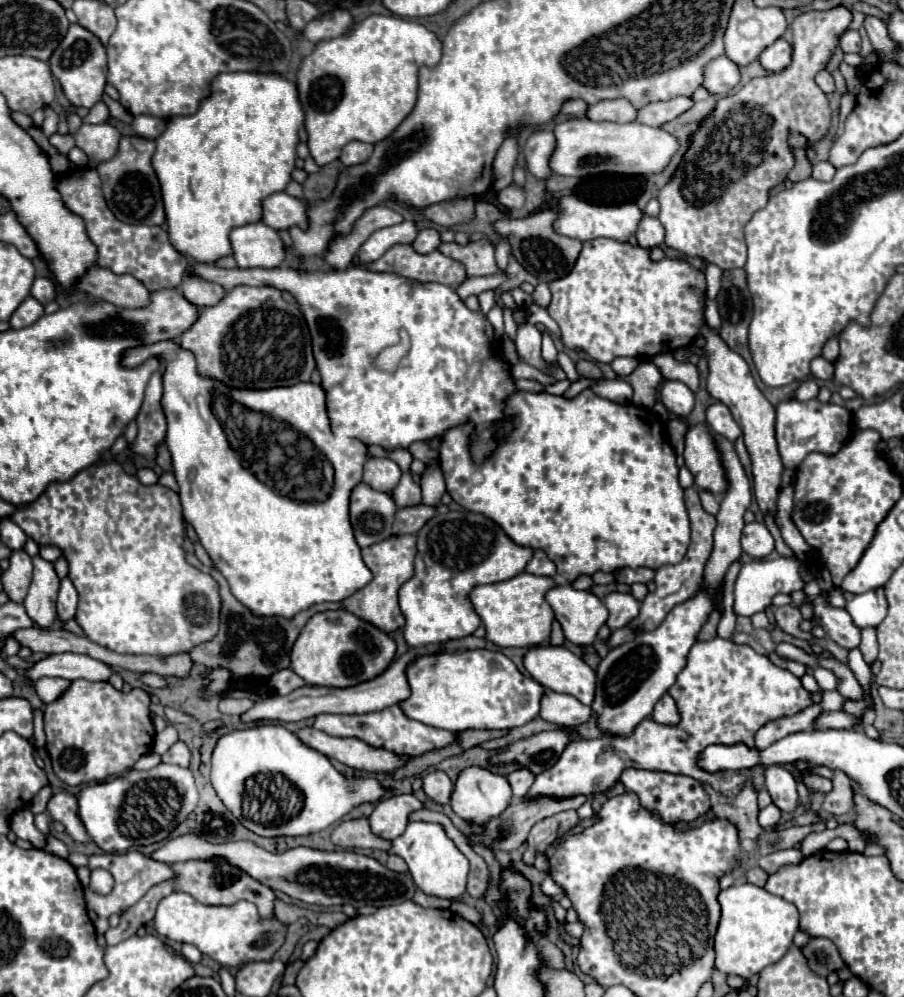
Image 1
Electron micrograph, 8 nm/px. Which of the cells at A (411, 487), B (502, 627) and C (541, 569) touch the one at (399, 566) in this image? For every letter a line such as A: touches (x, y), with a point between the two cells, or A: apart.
A: apart
B: apart
C: apart

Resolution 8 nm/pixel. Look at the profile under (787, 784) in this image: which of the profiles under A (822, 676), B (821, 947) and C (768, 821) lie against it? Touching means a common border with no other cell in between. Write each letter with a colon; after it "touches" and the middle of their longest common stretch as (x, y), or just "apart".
A: apart
B: apart
C: touches (777, 807)

